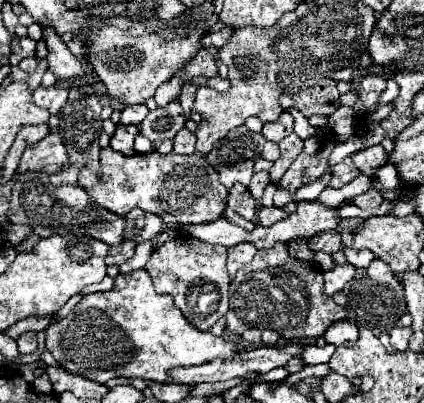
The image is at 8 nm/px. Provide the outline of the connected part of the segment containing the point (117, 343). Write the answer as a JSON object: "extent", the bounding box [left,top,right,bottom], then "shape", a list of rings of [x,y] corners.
{"extent":[46,270,234,384],"shape":[[[134,270],[130,274],[120,274],[114,280],[114,288],[108,292],[86,294],[68,316],[64,316],[56,324],[48,326],[46,350],[56,358],[56,362],[64,370],[68,370],[72,374],[80,374],[80,376],[90,378],[100,384],[104,384],[116,376],[148,378],[148,380],[168,384],[170,382],[168,370],[174,366],[192,366],[192,364],[204,364],[212,358],[234,356],[234,344],[230,344],[224,338],[218,338],[210,332],[196,330],[194,326],[190,326],[186,322],[186,318],[174,306],[172,296],[156,294],[146,270]]]}

